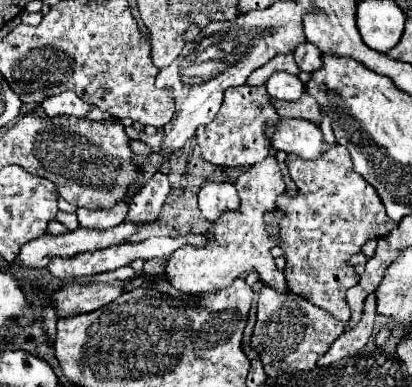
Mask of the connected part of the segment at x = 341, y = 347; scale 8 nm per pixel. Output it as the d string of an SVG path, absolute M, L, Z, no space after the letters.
M369 294L369 298L365 298L365 306L363 306L363 316L357 322L357 326L353 330L345 330L345 334L325 352L325 356L319 358L319 366L329 366L349 354L355 354L359 348L363 348L373 332L373 322L375 322L375 312L377 308L377 298L375 294Z

